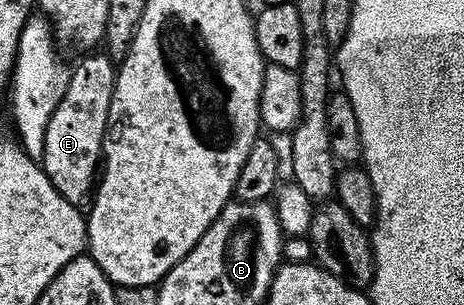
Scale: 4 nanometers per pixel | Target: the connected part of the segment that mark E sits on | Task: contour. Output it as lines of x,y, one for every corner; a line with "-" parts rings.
96,52
85,53
88,55
77,66
71,67
66,96
62,96
58,108
54,108
54,116
50,116
50,124
46,124
46,148
42,159
50,184
54,184
54,188
58,188
58,192
82,212
91,207
94,187
98,182
104,139
108,133
110,100
118,69
117,63
107,53
92,53

